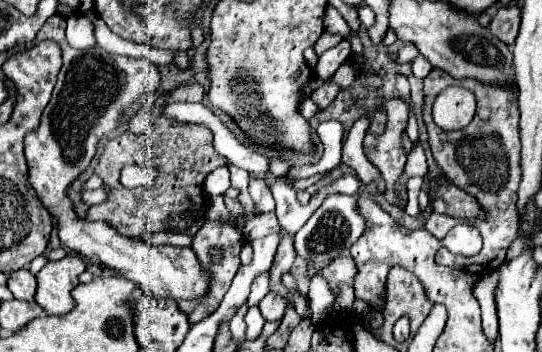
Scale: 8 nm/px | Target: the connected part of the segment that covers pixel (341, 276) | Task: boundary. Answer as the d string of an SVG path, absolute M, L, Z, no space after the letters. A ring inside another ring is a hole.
M338 256L336 260L332 260L328 266L318 270L316 274L322 276L330 284L330 290L336 298L338 290L340 290L340 284L354 284L356 264L354 264L352 256Z

